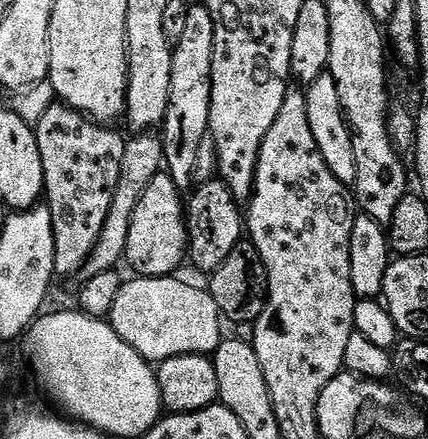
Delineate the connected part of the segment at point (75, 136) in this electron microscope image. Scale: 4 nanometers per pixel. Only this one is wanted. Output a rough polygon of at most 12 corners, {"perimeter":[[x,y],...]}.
{"perimeter":[[56,103],[34,125],[56,278],[82,274],[127,141]]}

